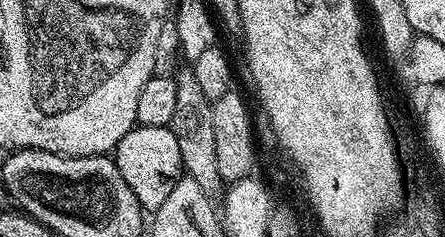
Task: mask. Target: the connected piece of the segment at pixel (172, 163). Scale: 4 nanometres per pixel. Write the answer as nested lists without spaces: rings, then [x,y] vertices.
[[[139,124],[131,128],[121,142],[113,149],[113,159],[121,178],[125,178],[125,186],[133,190],[137,202],[148,213],[153,214],[163,206],[165,198],[169,198],[173,186],[185,174],[181,162],[181,150],[177,147],[177,138],[168,126],[145,126]]]

